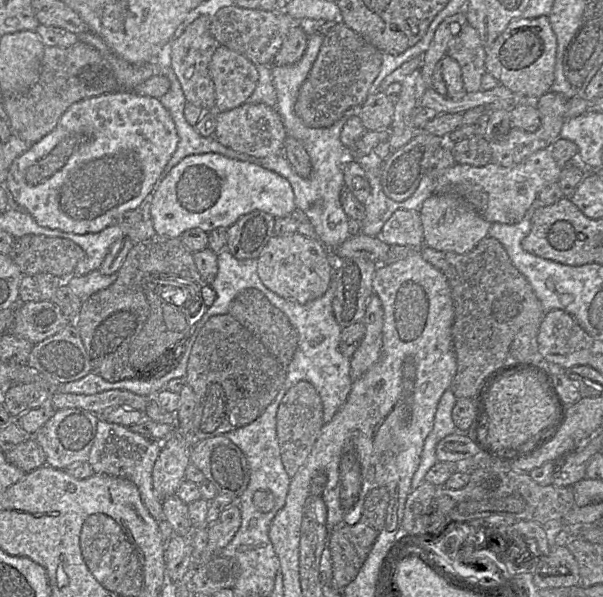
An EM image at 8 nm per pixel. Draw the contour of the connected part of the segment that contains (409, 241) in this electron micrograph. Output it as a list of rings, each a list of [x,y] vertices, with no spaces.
[[[395,211],[384,223],[379,238],[385,244],[420,249],[424,245],[420,213],[416,211]]]

